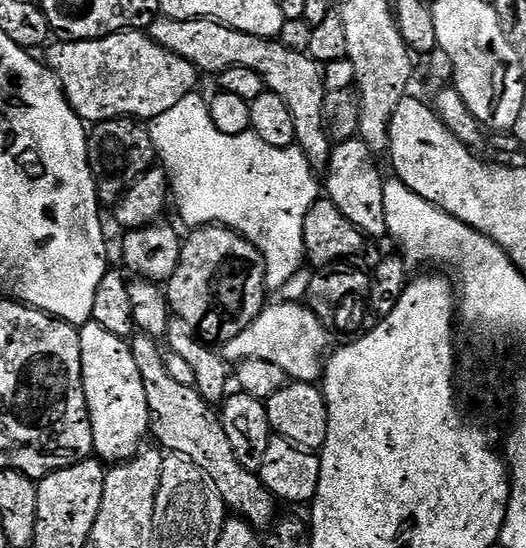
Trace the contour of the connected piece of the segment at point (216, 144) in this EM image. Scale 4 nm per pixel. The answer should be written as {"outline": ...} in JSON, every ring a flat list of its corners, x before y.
{"outline":[[200,94,193,95,191,104,192,120,188,116,179,120,177,110,166,110,166,114,155,116,150,121,152,141,159,163,168,176,170,196,174,204,176,200,177,214,188,223,189,229,219,224,247,238,262,254,268,279,267,287,286,287,295,278,296,271,306,264,304,223,310,206,314,206,322,192,321,185,320,188,316,185,317,173,299,146,266,146,266,142,262,142,262,138,258,138,251,130,237,136,222,134,222,130,218,130,218,126,214,126,210,118,205,97,200,97]]}

